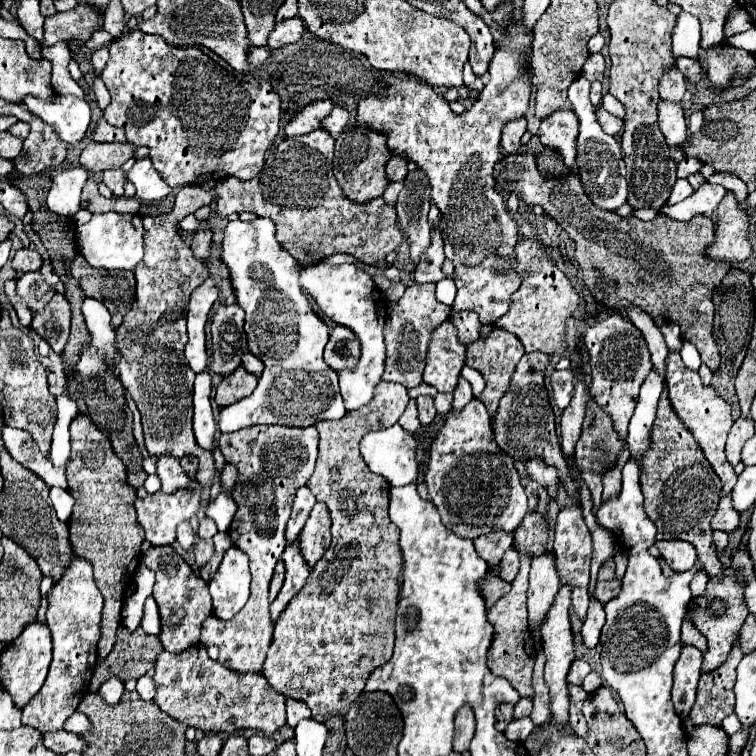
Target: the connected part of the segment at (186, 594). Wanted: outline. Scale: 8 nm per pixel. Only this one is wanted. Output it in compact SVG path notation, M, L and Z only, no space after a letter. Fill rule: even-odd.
M172 546L148 548L142 554L142 562L156 574L152 596L158 604L160 622L162 622L162 632L158 634L158 638L164 650L180 654L200 642L202 622L212 614L212 598L208 594L208 582L196 576L194 570L186 564L186 560Z

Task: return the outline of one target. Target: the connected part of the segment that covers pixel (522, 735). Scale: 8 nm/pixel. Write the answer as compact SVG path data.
M522 718L522 720L512 720L506 728L506 738L508 740L516 740L516 742L524 742L528 738L528 734L532 732L534 724L530 718Z

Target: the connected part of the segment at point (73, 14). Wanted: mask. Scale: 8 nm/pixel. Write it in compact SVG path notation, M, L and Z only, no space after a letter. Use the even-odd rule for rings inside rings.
M78 2L76 8L68 12L58 12L44 20L44 44L52 46L56 42L76 40L86 44L90 36L104 24L102 10L86 2Z

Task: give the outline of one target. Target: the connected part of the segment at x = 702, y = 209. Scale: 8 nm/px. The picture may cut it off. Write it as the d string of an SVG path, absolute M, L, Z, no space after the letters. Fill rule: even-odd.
M704 182L692 196L688 196L686 200L682 200L674 206L660 208L658 214L678 220L678 222L688 222L698 214L714 214L714 210L718 208L724 194L726 194L726 190L722 186L714 186L714 184Z

